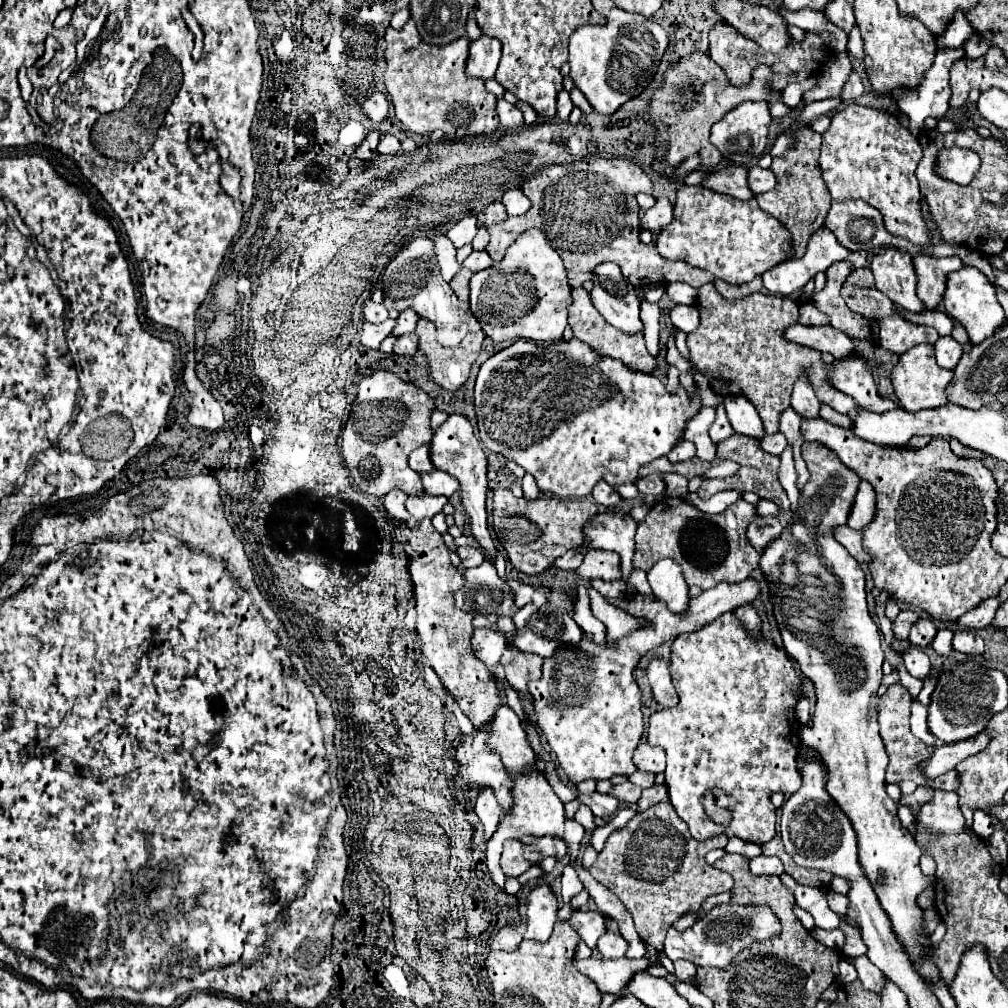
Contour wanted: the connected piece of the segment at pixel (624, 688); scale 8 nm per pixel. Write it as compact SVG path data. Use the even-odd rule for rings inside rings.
M745 579L741 583L721 583L715 585L709 591L703 591L699 597L693 597L689 601L689 607L685 613L671 613L667 605L649 595L623 595L621 599L607 599L611 605L627 611L633 617L639 617L647 621L647 625L611 641L605 637L603 645L597 645L591 635L585 635L579 643L565 643L561 645L549 659L543 661L543 677L539 681L529 681L527 691L533 697L535 707L535 719L537 727L545 735L551 751L555 753L559 765L563 767L565 775L571 783L581 783L585 779L611 779L615 775L631 775L637 771L633 763L633 753L641 741L643 735L643 713L641 713L641 691L633 679L633 669L637 667L639 659L647 655L651 649L657 649L661 643L667 643L683 633L699 631L701 627L713 623L719 615L737 609L739 605L749 605L759 595L759 585L753 579Z

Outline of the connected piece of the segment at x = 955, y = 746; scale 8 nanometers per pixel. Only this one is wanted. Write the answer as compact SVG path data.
M981 731L971 739L935 747L935 755L925 763L925 775L929 779L933 779L933 777L937 777L941 773L953 771L959 761L981 753L989 743L991 743L991 735L987 731Z

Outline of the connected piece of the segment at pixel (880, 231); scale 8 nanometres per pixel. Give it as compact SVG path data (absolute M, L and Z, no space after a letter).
M855 199L831 201L831 209L825 217L825 227L831 229L833 235L837 237L837 241L853 253L855 251L871 251L871 249L879 249L879 247L897 247L897 249L903 249L903 251L909 251L909 253L919 251L919 247L913 245L911 241L907 241L903 237L893 237L891 233L887 233L887 229L883 227L881 213L865 201L855 201Z

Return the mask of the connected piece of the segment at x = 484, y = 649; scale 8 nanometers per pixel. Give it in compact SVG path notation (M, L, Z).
M475 629L471 637L471 649L473 653L491 669L493 665L499 663L501 653L505 651L507 643L505 637L491 631L491 629Z

